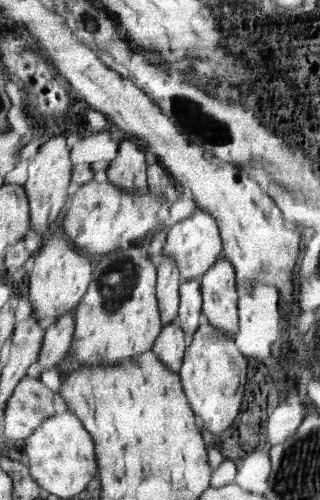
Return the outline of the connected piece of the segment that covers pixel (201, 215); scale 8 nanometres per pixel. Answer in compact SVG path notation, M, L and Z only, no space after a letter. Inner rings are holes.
M196 208L194 213L175 223L167 233L162 256L173 257L180 266L183 281L202 279L203 275L223 256L224 246L219 223L209 211Z

